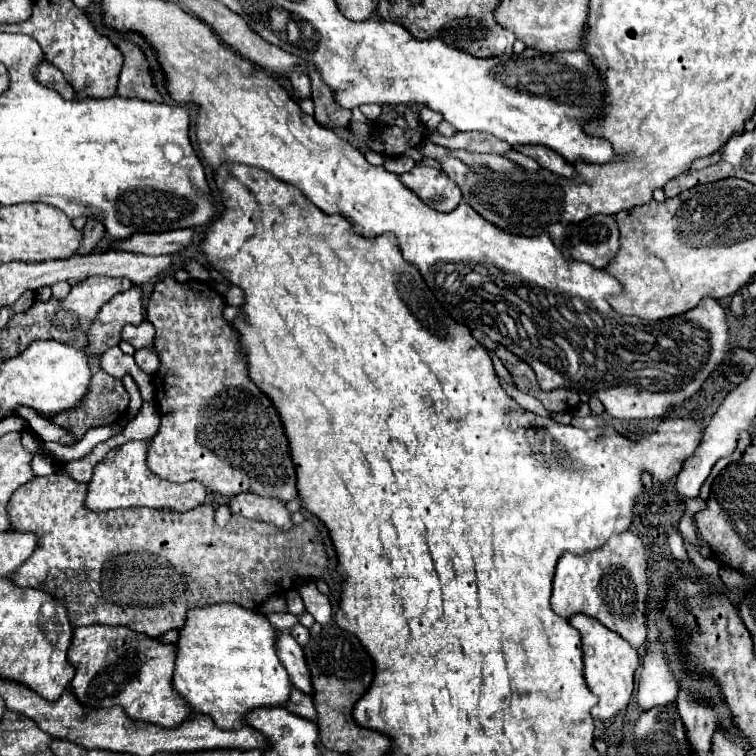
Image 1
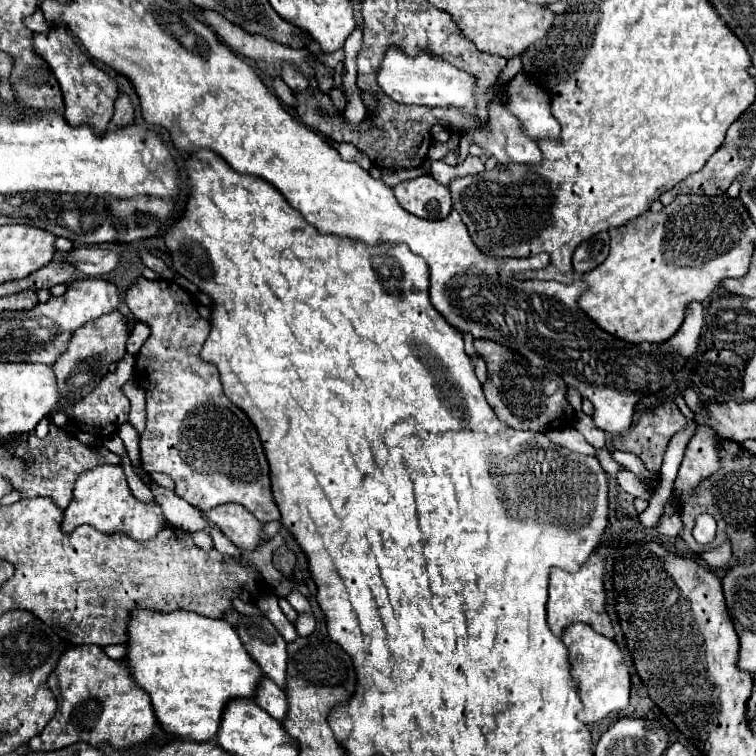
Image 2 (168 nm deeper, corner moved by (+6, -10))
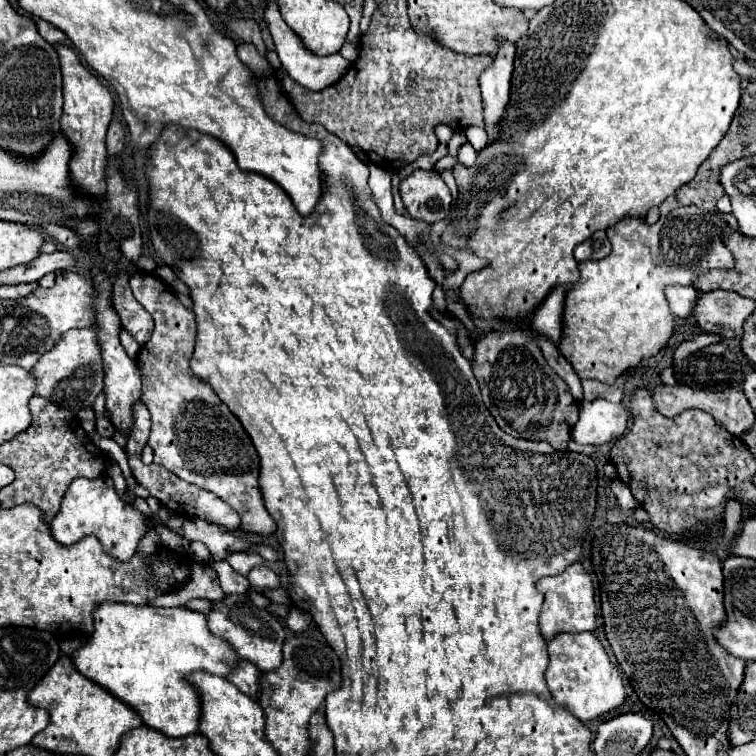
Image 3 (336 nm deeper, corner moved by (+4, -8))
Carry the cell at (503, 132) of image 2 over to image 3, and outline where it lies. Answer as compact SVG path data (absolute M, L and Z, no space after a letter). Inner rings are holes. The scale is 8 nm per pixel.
M500 40L500 50L492 56L492 64L480 74L480 90L484 98L484 120L490 138L500 134L500 118L508 106L510 78L514 68L514 44Z

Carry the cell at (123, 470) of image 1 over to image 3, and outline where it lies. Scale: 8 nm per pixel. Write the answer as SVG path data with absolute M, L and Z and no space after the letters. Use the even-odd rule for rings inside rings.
M102 474L98 480L72 480L64 494L64 500L60 502L60 512L50 522L50 532L60 544L70 546L80 542L84 536L96 536L104 552L120 562L128 562L132 558L140 538L148 532L148 528L150 522L144 520L144 516L140 516L136 508L122 502L122 498L114 490L114 482L106 474Z

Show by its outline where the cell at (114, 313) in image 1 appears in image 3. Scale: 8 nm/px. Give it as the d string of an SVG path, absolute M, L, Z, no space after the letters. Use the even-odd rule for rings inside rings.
M94 328L68 330L60 342L36 362L32 374L36 376L36 394L46 398L50 404L68 408L74 414L86 406L92 406L104 388L104 370Z

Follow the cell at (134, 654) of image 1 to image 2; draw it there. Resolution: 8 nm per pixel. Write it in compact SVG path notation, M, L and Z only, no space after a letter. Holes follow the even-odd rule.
M82 644L66 650L48 676L48 688L58 700L58 710L52 718L54 724L46 724L46 728L28 742L32 750L60 750L74 742L88 742L92 746L108 742L114 748L126 748L142 744L162 732L150 696L136 684L126 660L106 656L102 646Z

